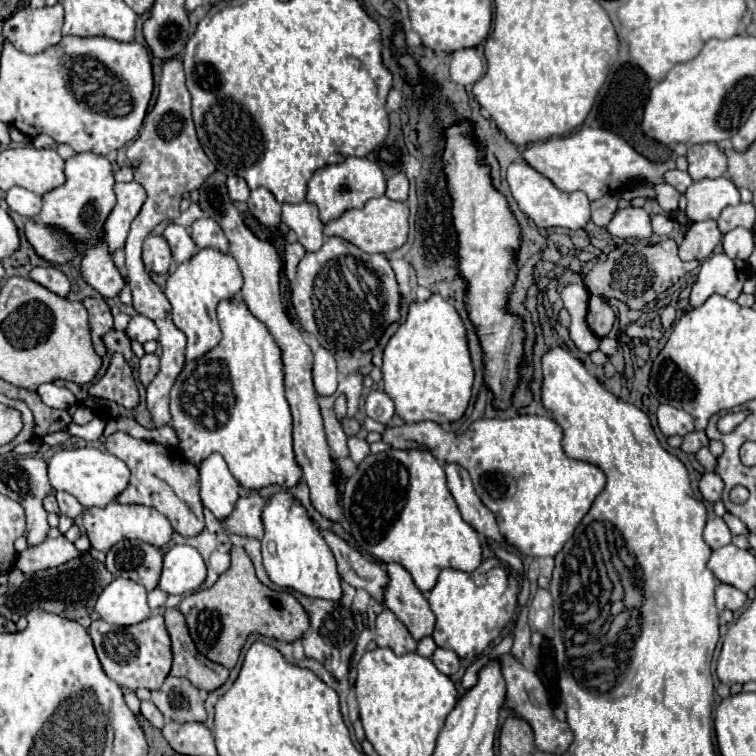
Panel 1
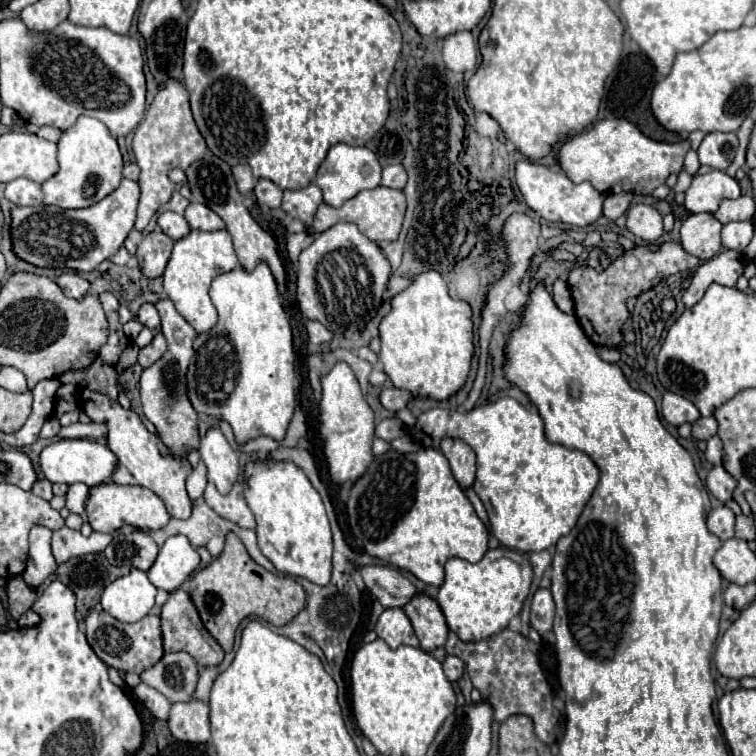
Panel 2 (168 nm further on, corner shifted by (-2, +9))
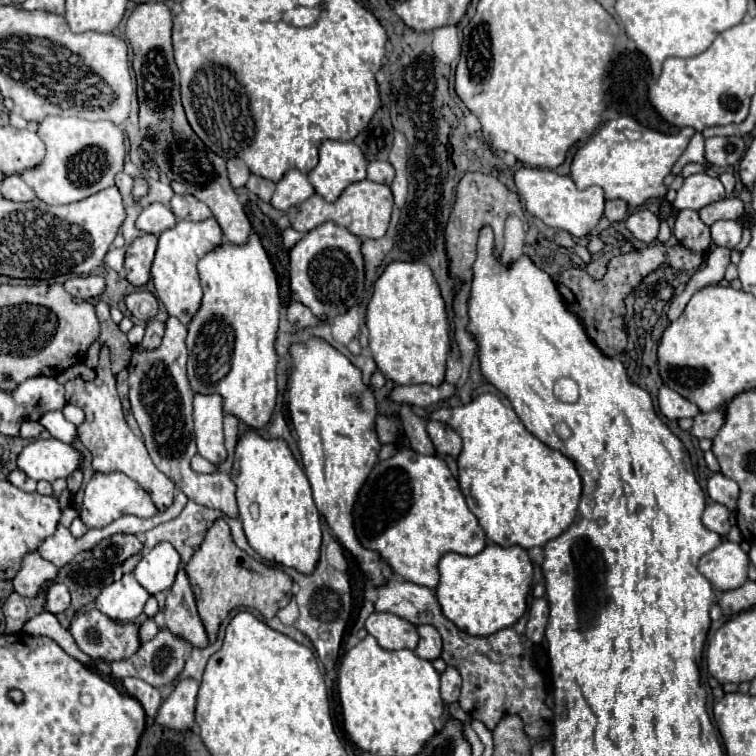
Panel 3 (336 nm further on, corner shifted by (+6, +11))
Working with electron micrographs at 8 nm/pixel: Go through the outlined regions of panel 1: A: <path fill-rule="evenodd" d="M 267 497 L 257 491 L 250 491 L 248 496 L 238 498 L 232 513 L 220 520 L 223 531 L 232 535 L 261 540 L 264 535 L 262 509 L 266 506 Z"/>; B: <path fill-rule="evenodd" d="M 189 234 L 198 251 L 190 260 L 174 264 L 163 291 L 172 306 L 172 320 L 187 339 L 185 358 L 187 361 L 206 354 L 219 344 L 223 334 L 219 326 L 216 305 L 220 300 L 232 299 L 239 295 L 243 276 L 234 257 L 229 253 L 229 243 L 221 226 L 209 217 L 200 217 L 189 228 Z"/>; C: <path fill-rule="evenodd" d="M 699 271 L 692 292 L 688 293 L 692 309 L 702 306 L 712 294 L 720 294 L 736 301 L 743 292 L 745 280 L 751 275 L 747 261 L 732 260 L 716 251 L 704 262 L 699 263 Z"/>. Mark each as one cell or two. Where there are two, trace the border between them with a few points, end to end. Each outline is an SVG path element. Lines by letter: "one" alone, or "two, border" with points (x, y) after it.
A: one
B: two, border (198, 249), (212, 247), (228, 253)
C: one

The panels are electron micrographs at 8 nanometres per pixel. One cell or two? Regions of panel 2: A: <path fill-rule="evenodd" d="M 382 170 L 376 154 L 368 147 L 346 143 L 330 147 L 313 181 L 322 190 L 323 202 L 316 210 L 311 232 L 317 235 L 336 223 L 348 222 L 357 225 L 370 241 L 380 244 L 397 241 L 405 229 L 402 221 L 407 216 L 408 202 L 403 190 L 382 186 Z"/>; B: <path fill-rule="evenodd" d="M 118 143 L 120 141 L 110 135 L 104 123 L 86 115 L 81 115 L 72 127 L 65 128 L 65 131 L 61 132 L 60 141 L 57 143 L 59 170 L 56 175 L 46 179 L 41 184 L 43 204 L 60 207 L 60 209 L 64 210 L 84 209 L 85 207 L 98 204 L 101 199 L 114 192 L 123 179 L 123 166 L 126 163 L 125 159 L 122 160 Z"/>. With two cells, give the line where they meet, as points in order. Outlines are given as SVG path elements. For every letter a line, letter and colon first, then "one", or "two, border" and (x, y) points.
A: two, border (381, 184), (369, 189), (360, 190), (336, 207), (322, 202)
B: one

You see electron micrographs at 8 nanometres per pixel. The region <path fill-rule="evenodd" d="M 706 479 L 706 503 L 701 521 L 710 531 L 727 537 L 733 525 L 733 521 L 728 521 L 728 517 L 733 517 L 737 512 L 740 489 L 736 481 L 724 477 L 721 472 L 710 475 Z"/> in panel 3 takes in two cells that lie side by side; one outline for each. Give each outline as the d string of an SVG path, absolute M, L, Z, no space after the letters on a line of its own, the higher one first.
M721 472L710 475L709 478L712 479L706 479L708 501L720 503L735 514L740 495L739 485L733 479L724 477Z
M708 501L703 511L701 521L706 529L715 531L725 538L728 536L731 526L733 525L733 521L728 521L728 517L733 517L733 514L726 506Z

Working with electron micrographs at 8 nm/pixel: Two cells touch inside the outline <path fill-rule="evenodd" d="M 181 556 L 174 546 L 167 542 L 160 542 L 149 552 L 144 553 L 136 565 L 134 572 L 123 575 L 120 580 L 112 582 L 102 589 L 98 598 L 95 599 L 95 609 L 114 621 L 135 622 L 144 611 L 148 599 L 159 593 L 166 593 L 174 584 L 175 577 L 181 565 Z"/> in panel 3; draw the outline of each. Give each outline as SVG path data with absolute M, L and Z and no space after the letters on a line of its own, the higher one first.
M160 542L143 554L134 569L134 577L149 595L156 597L159 593L166 593L182 567L180 557L172 544Z
M130 573L102 589L95 599L95 609L114 621L135 622L150 597L134 574Z

